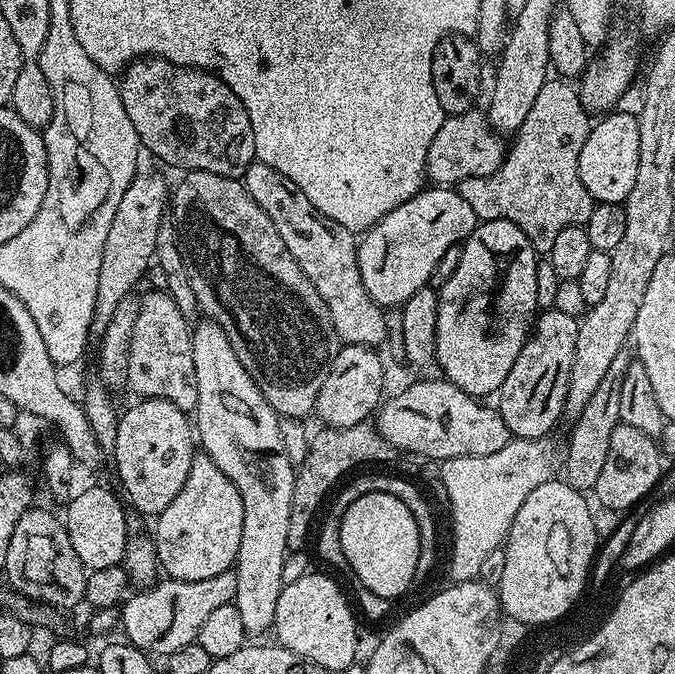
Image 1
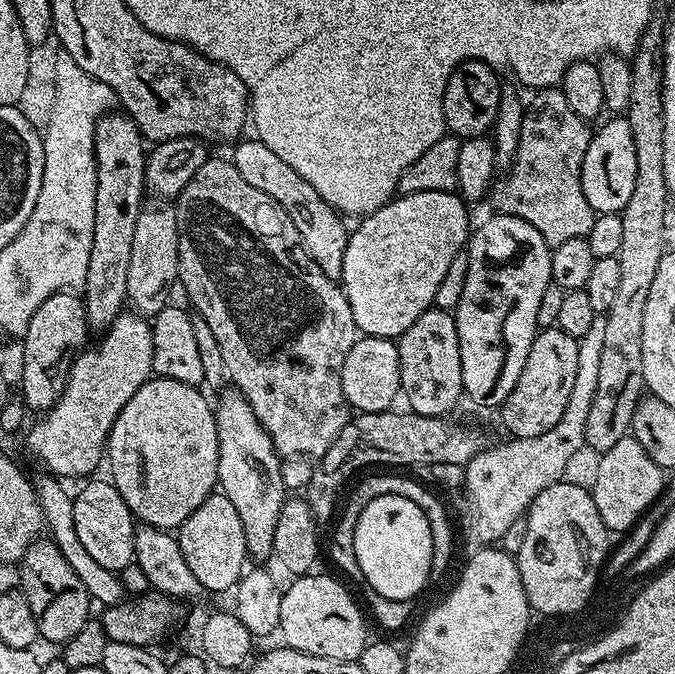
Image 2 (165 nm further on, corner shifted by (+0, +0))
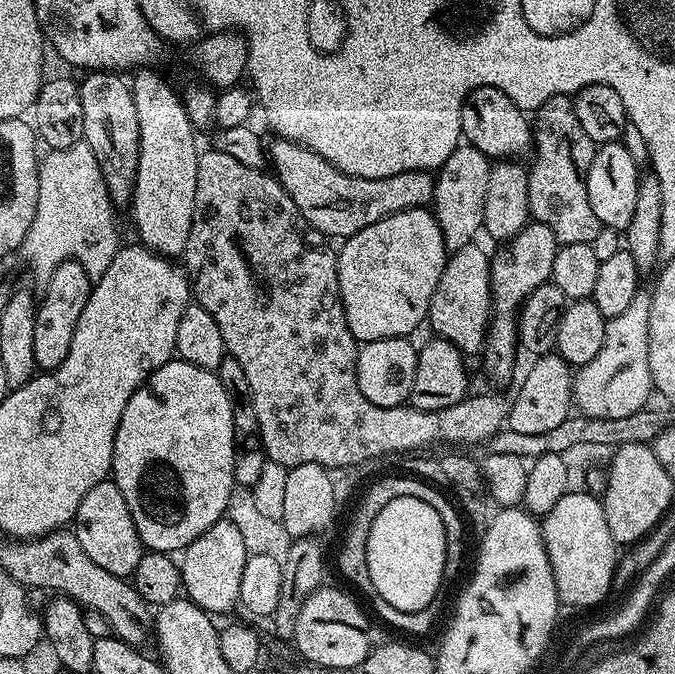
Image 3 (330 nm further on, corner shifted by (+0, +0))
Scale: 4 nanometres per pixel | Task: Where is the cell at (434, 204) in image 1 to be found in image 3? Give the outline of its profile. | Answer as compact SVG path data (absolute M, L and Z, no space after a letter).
M428 208L402 210L374 222L374 226L358 230L358 234L347 237L341 244L344 245L338 248L336 273L350 334L357 342L395 336L411 337L411 332L427 321L430 298L434 298L434 286L438 286L438 278L442 278L444 264L450 255L444 247L435 215Z

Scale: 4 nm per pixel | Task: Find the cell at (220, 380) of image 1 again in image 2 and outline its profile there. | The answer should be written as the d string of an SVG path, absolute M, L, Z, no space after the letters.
M235 390L221 391L219 396L220 401L214 404L218 428L218 488L230 498L234 510L238 510L238 518L242 518L249 557L268 558L272 556L274 526L278 526L278 514L286 499L280 469L282 457L244 396Z

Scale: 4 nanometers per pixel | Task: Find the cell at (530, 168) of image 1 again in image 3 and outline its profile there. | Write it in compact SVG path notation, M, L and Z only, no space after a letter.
M572 96L550 98L535 109L532 124L534 155L528 168L528 215L535 223L545 224L554 230L557 245L574 242L591 244L594 238L598 238L602 227L590 206L590 194L586 190L590 162L597 145L578 123L572 101Z

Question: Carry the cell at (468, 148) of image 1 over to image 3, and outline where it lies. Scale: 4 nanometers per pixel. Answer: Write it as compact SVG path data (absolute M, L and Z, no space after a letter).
M279 138L273 139L273 141L273 144L269 143L266 148L270 168L271 164L273 168L271 171L277 182L286 190L286 194L290 194L294 206L298 206L302 218L306 218L306 222L310 222L310 226L321 232L325 238L353 236L358 234L358 230L362 230L366 226L374 226L374 222L378 222L390 214L398 214L402 210L411 208L428 208L434 198L436 178L432 172L403 172L394 174L390 178L358 178L338 170L333 164L326 162L326 158L314 154L306 146Z

